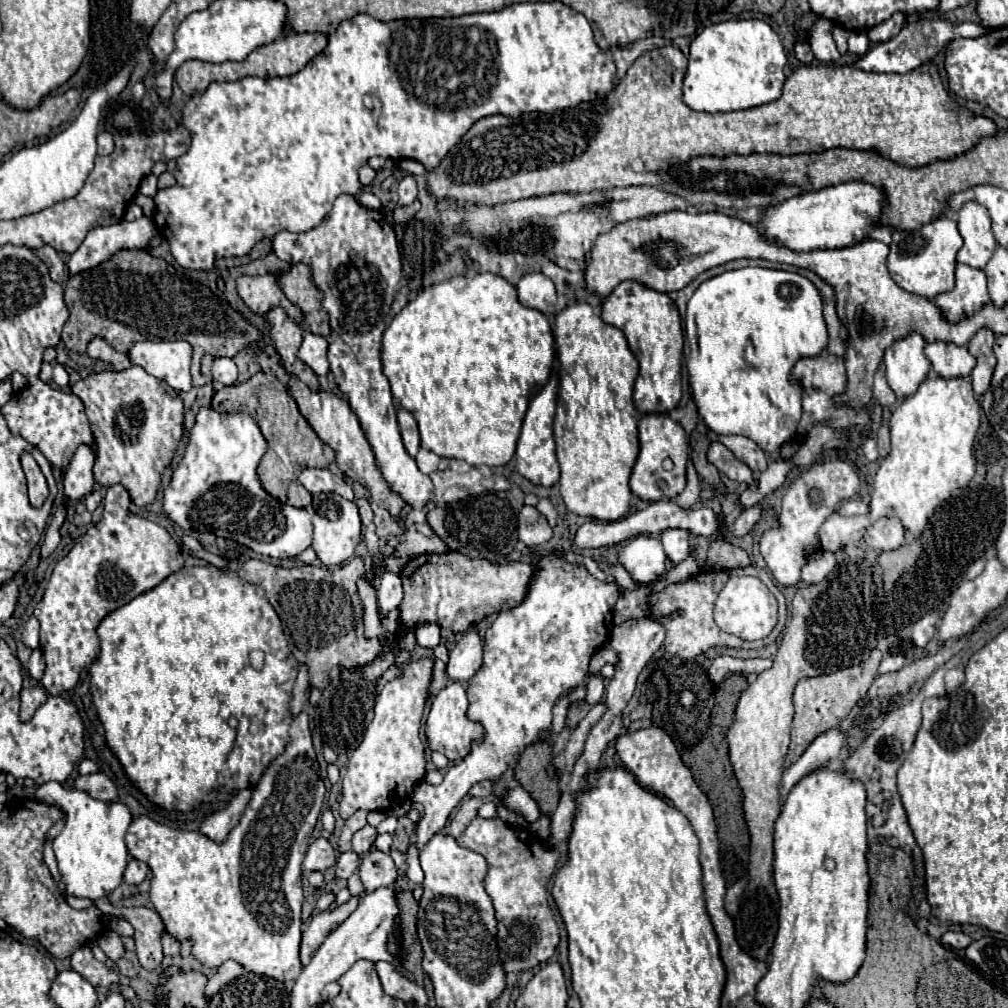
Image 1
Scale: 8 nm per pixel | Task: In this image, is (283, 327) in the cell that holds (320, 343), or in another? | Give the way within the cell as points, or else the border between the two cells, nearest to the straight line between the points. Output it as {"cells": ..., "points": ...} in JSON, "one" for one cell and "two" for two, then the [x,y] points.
{"cells":"two","points":[[305,331],[303,342],[299,347],[297,357],[303,363],[305,363],[307,367],[310,367],[318,376]]}

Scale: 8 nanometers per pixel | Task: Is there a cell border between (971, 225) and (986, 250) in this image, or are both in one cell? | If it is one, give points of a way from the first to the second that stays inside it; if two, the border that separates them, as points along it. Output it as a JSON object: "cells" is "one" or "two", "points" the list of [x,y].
{"cells":"one","points":[[976,248]]}

